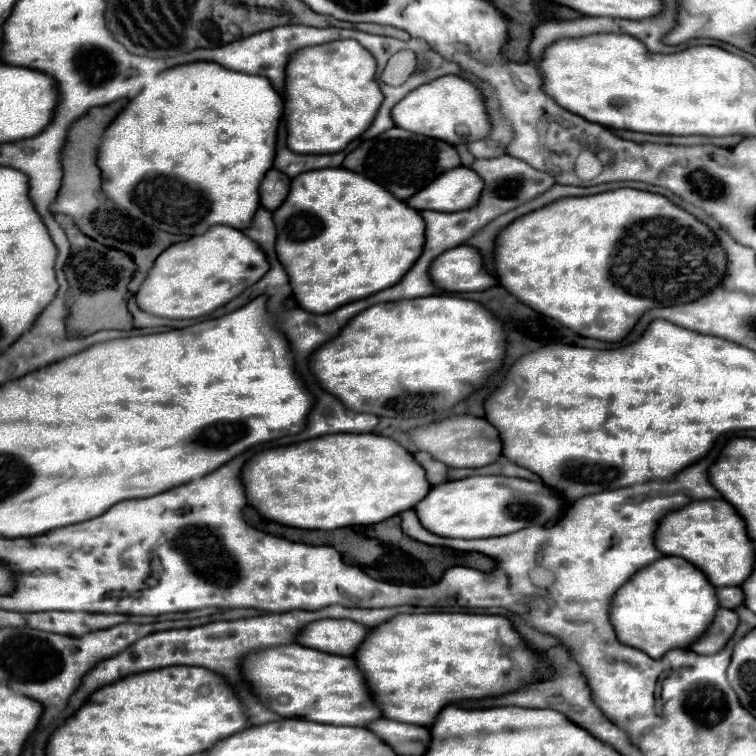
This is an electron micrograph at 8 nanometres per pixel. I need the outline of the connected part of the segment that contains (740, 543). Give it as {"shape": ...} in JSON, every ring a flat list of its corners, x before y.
{"shape":[[722,498,718,500,696,500,684,508,668,512,654,534,654,546,666,556,686,558,706,574,712,586,740,586,752,572,754,548,746,534,744,520,738,512]]}

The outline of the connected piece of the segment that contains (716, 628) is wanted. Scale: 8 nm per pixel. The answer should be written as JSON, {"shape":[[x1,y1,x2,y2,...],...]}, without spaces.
{"shape":[[720,608,710,628,690,646,690,650,698,654,716,654,730,640,736,626,738,626,738,616,734,612,726,612,724,608]]}

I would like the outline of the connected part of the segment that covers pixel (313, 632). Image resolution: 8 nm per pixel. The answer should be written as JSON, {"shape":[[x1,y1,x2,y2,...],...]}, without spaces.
{"shape":[[324,618,306,624,298,636,296,642,308,648,316,648,328,654,340,654,340,656,352,656,364,636,368,634,368,628,354,620,334,620]]}

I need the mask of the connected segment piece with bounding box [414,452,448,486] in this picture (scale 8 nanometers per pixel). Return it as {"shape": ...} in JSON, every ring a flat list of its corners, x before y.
{"shape":[[414,452,414,460,426,470,426,480,434,486,434,484,442,484,446,482,446,472,448,468,438,464,438,460,434,460,432,456,426,456,426,452]]}

